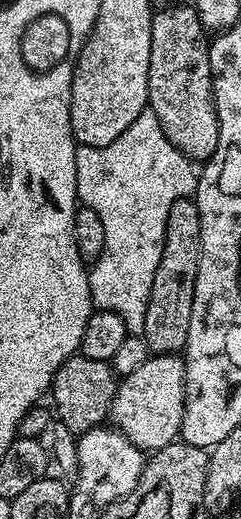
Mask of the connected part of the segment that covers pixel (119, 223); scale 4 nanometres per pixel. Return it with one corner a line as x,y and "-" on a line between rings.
146,109
111,145
78,146
75,169
78,200
99,213
103,234
107,236
103,253
88,268
93,306
119,313
131,335
144,336
151,285
163,257
167,213
171,213
175,201
190,198
196,192
198,168
167,141
159,117

